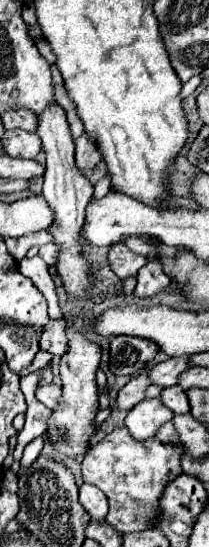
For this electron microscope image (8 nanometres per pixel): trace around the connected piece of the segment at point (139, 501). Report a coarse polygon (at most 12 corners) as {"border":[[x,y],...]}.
{"border":[[116,427],[88,449],[86,483],[116,531],[144,531],[180,449]]}

